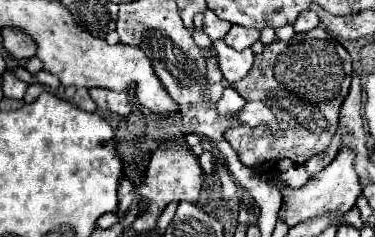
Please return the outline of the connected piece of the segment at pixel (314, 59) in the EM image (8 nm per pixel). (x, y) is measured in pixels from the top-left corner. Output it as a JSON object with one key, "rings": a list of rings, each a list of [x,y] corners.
{"rings":[[[315,27],[307,33],[295,33],[291,41],[273,41],[255,55],[249,75],[233,85],[247,101],[263,101],[277,117],[281,135],[273,137],[263,129],[239,127],[227,131],[225,139],[237,151],[243,165],[255,173],[271,175],[279,159],[289,157],[303,165],[309,157],[321,153],[333,139],[339,123],[339,109],[349,93],[351,57],[345,47],[329,37],[325,29]]]}

